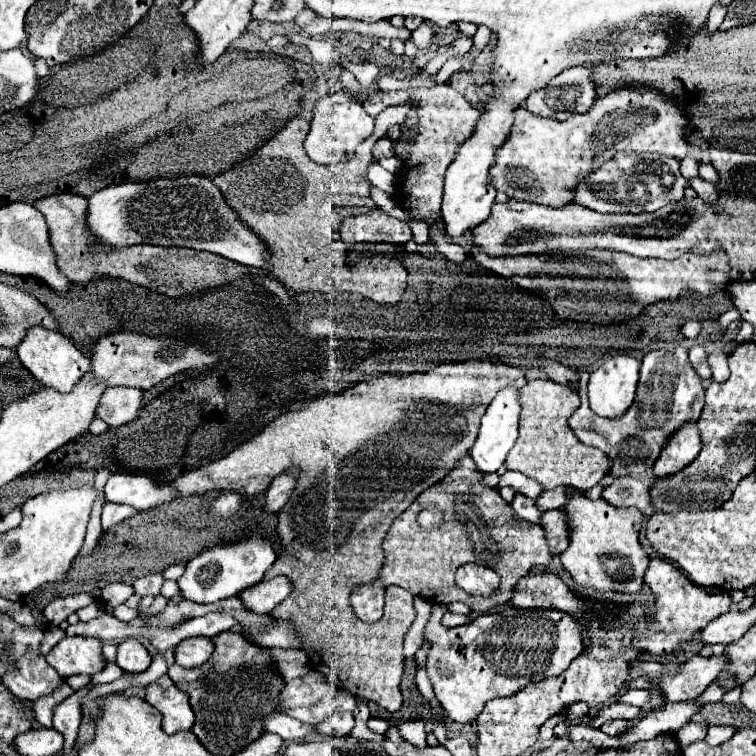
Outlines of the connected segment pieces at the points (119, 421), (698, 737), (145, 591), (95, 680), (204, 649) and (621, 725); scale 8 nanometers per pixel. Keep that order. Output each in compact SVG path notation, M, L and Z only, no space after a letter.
M108 387L96 409L96 417L104 419L110 427L120 427L130 423L144 399L144 391L138 387Z
M688 723L684 725L678 733L676 733L676 743L680 749L686 749L688 745L696 743L696 741L702 741L706 737L706 725L702 723Z
M162 573L146 575L146 577L140 577L140 579L134 581L134 591L136 591L136 595L142 595L142 597L144 597L144 595L152 595L152 597L156 597L156 595L160 595L162 585L164 585L164 577L162 577Z
M110 662L107 666L99 673L94 674L90 677L88 684L99 685L104 683L110 683L124 674L124 671L115 663Z
M208 637L184 639L176 647L176 663L182 667L202 667L214 653L214 641Z
M626 719L606 721L606 723L600 727L600 731L606 733L606 735L610 735L610 737L620 737L620 735L626 733L628 729L630 729L630 721L626 721Z

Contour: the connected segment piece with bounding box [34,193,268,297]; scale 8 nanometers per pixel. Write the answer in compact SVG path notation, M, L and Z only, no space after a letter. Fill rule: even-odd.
M58 193L58 195L42 197L34 201L34 207L46 219L52 251L56 253L56 265L74 283L88 283L94 275L112 275L112 277L128 279L132 283L138 283L142 287L148 287L168 297L182 297L188 293L220 287L226 281L232 281L232 277L240 277L244 273L268 275L262 269L244 267L220 255L212 255L208 251L196 251L196 249L156 247L156 245L132 245L120 251L104 249L92 237L88 237L88 231L84 229L86 197L80 197L74 193Z

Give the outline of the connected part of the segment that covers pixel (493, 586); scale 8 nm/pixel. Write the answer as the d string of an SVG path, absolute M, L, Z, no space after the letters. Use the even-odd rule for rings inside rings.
M462 565L456 571L456 585L474 597L492 597L500 591L500 577L484 565Z

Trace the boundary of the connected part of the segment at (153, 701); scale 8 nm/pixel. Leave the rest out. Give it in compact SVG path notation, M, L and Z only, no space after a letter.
M150 685L146 701L162 713L164 733L174 735L178 731L190 731L194 727L196 715L186 691L180 691L178 687L160 689L158 685Z

